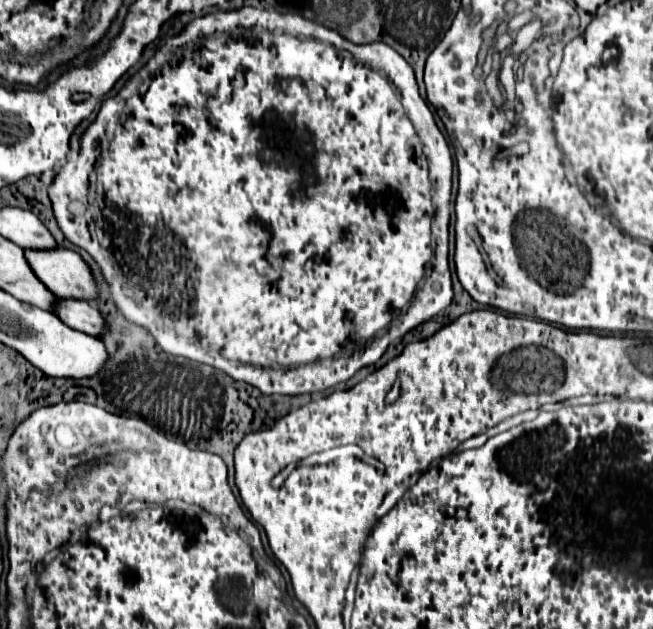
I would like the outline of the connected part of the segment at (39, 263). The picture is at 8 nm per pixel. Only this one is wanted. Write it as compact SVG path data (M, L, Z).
M68 248L52 250L24 250L24 256L44 286L56 298L96 298L96 284L88 264L80 254Z

